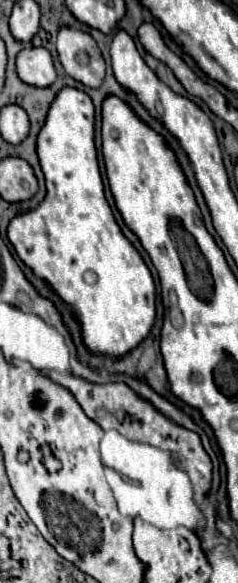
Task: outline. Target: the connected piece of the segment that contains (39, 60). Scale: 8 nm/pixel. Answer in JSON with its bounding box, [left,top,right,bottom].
[17,46,57,86]

